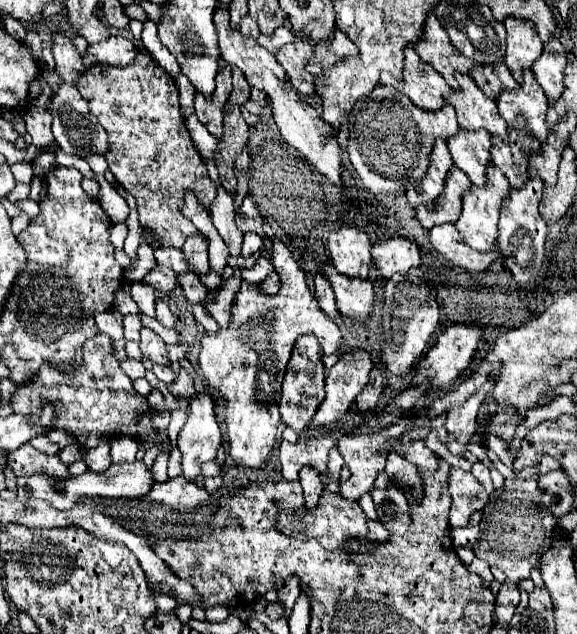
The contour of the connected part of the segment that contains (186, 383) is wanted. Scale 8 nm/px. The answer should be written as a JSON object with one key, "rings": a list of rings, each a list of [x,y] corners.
{"rings":[[[180,370],[176,382],[170,386],[170,390],[172,390],[174,396],[182,396],[182,398],[186,398],[186,400],[190,398],[190,394],[194,392],[194,384],[192,384],[192,378],[188,376],[186,370]]]}

